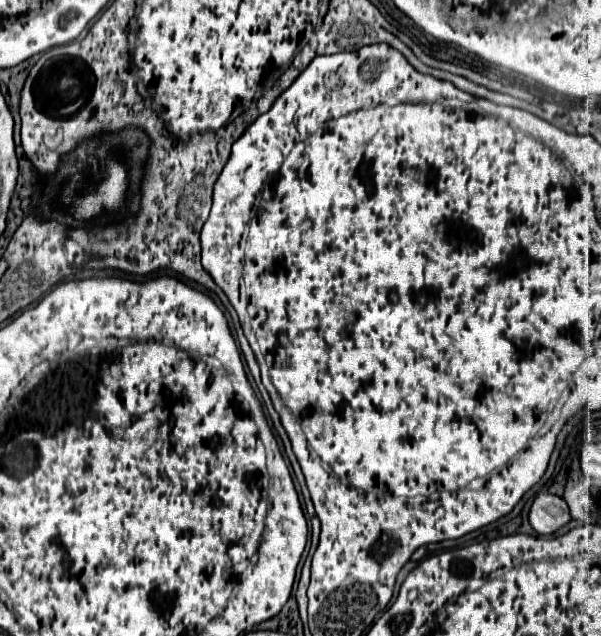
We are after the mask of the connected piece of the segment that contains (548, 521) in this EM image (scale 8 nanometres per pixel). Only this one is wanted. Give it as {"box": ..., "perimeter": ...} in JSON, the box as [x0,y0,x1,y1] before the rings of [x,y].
{"box":[529,493,571,535],"perimeter":[[[539,493],[529,511],[529,523],[539,535],[551,535],[571,521],[567,503],[551,493]]]}

